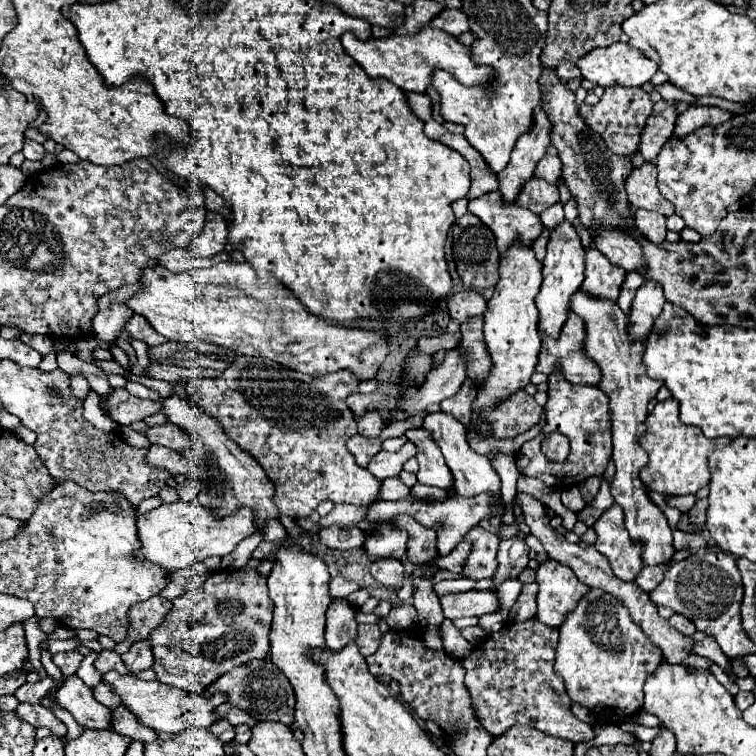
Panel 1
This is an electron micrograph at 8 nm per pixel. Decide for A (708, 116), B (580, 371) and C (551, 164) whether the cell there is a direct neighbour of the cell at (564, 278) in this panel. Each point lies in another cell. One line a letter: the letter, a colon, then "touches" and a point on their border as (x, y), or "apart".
A: apart
B: touches (560, 328)
C: apart

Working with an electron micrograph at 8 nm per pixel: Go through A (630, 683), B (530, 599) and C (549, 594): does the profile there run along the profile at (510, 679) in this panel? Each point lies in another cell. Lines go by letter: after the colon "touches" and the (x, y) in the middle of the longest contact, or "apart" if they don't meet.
A: touches (554, 669)
B: touches (522, 621)
C: touches (544, 623)

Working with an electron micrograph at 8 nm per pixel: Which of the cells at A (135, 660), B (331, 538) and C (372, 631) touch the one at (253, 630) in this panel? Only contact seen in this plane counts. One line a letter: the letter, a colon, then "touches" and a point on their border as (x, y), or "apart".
A: touches (152, 653)
B: apart
C: apart

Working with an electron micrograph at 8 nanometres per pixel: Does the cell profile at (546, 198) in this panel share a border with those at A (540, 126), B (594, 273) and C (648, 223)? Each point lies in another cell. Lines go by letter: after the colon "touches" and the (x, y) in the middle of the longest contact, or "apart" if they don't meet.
A: touches (522, 186)
B: apart
C: apart

